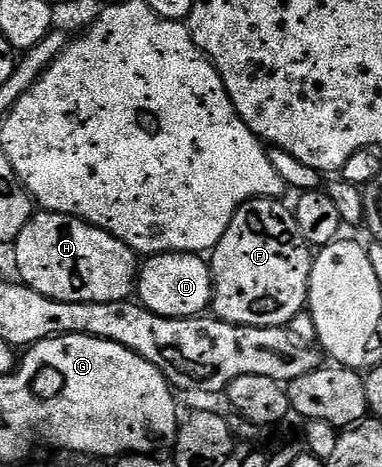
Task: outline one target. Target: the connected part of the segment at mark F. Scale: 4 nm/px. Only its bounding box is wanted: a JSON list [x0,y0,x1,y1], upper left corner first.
[211,198,314,328]

